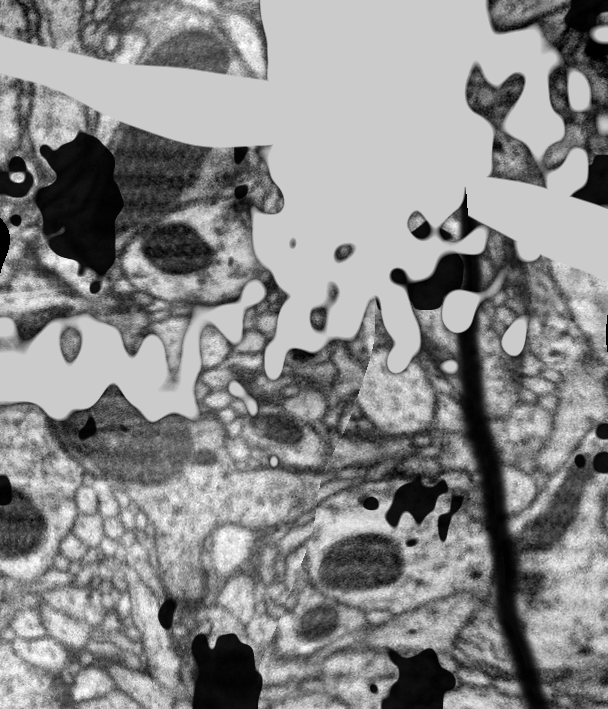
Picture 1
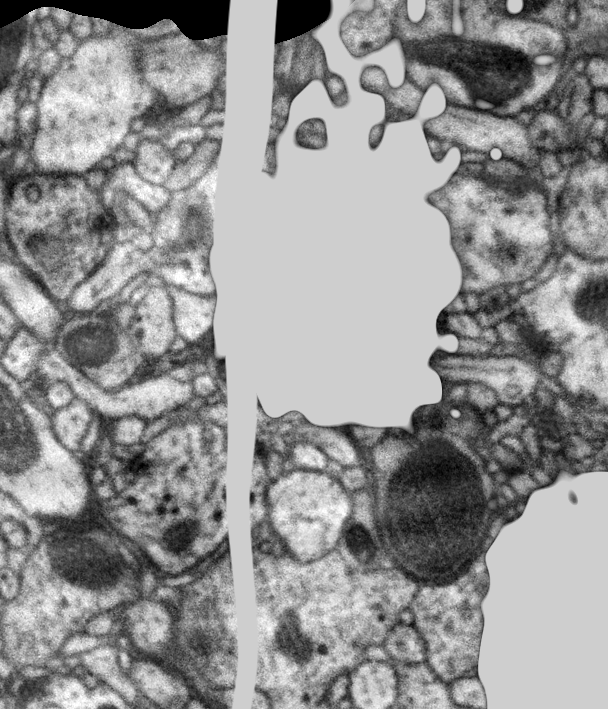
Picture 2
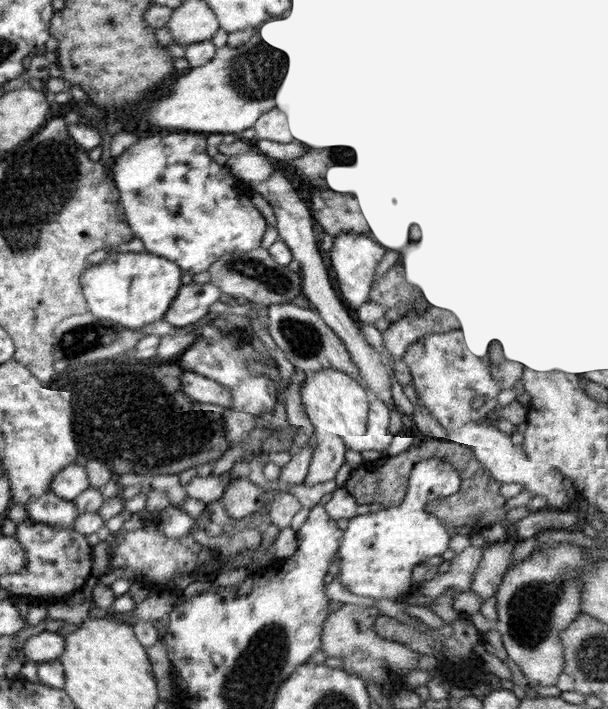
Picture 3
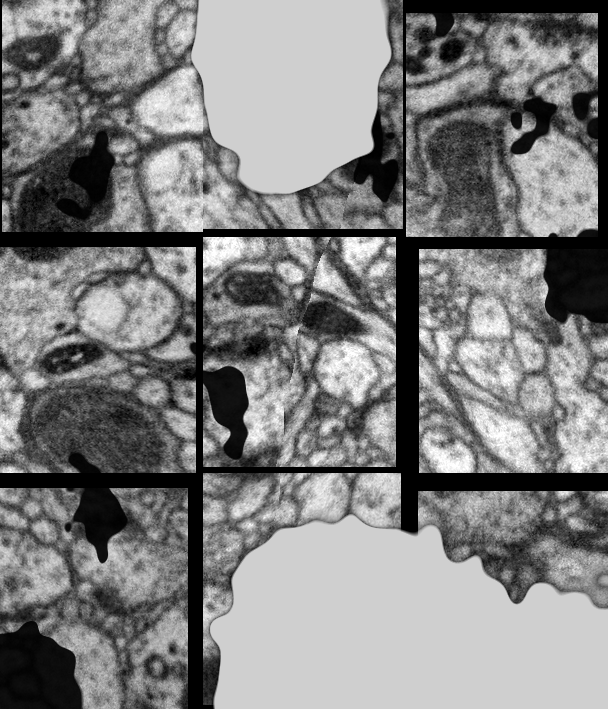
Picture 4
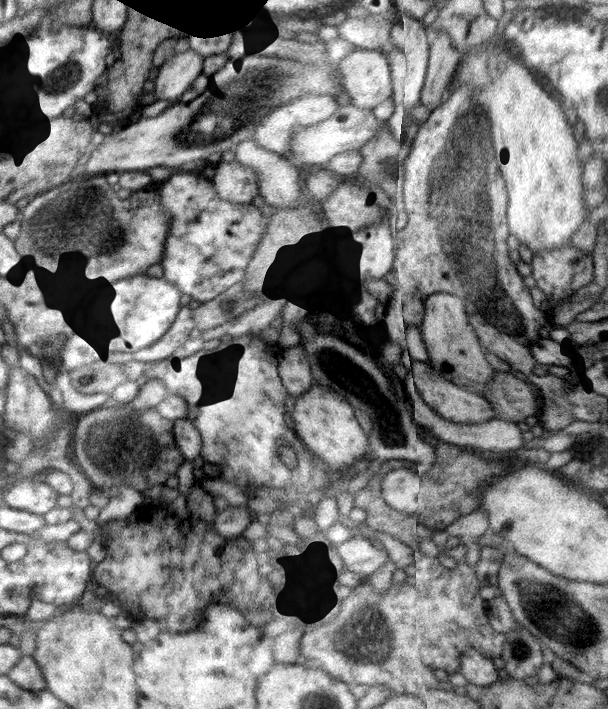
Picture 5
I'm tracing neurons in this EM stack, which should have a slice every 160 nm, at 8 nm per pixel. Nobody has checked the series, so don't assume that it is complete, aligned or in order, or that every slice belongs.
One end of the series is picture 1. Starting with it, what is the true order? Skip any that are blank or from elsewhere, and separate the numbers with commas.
1, 2, 3, 4, 5

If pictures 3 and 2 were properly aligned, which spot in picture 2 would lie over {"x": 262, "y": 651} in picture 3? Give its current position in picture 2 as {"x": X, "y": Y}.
{"x": 606, "y": 322}

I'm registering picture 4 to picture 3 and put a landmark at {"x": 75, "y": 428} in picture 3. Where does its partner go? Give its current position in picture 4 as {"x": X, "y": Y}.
{"x": 29, "y": 433}

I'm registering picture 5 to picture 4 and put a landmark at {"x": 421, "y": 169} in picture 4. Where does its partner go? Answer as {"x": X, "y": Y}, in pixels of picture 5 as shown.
{"x": 444, "y": 146}

